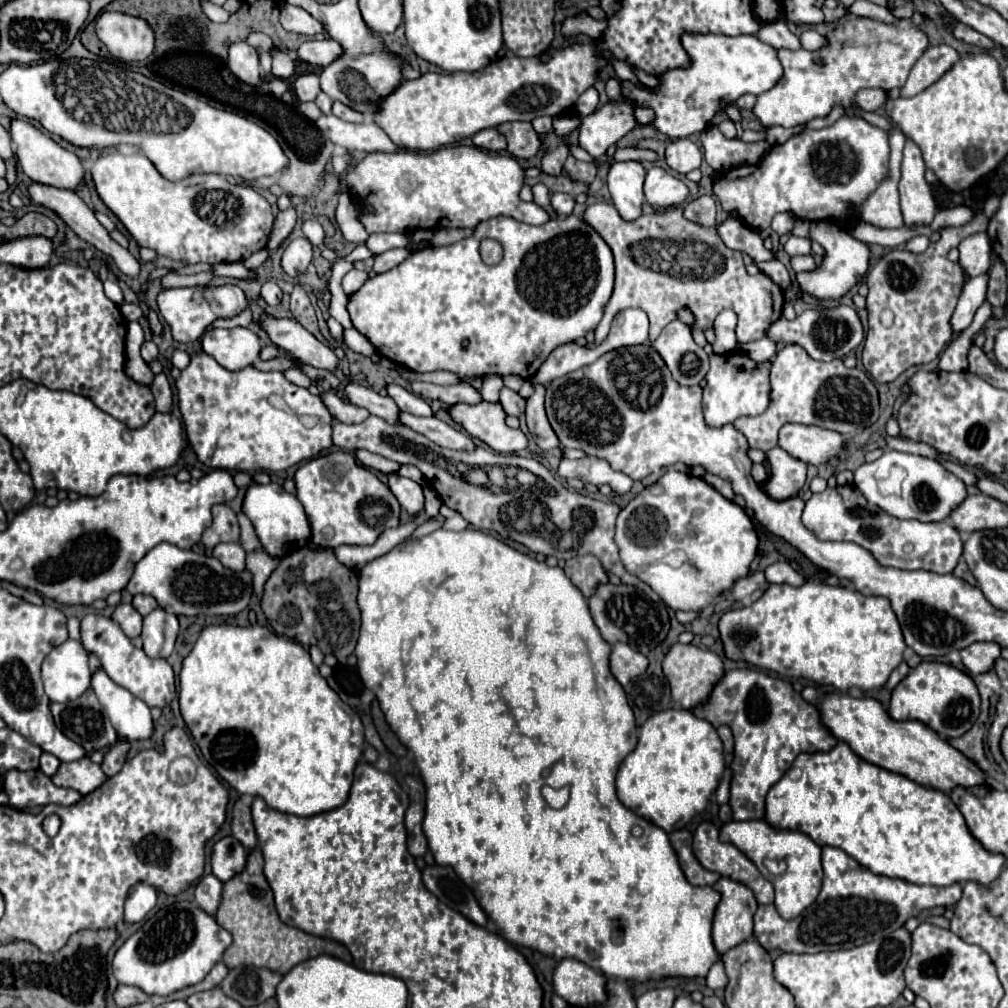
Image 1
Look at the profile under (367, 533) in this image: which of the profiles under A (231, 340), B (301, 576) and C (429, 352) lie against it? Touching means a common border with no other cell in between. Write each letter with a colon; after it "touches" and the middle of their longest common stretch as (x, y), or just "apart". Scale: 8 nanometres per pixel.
A: apart
B: touches (324, 547)
C: apart

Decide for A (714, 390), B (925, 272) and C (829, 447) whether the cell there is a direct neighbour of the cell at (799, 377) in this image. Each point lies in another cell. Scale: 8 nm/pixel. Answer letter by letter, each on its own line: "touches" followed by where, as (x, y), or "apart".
A: touches (770, 398)
B: touches (870, 376)
C: touches (807, 424)

